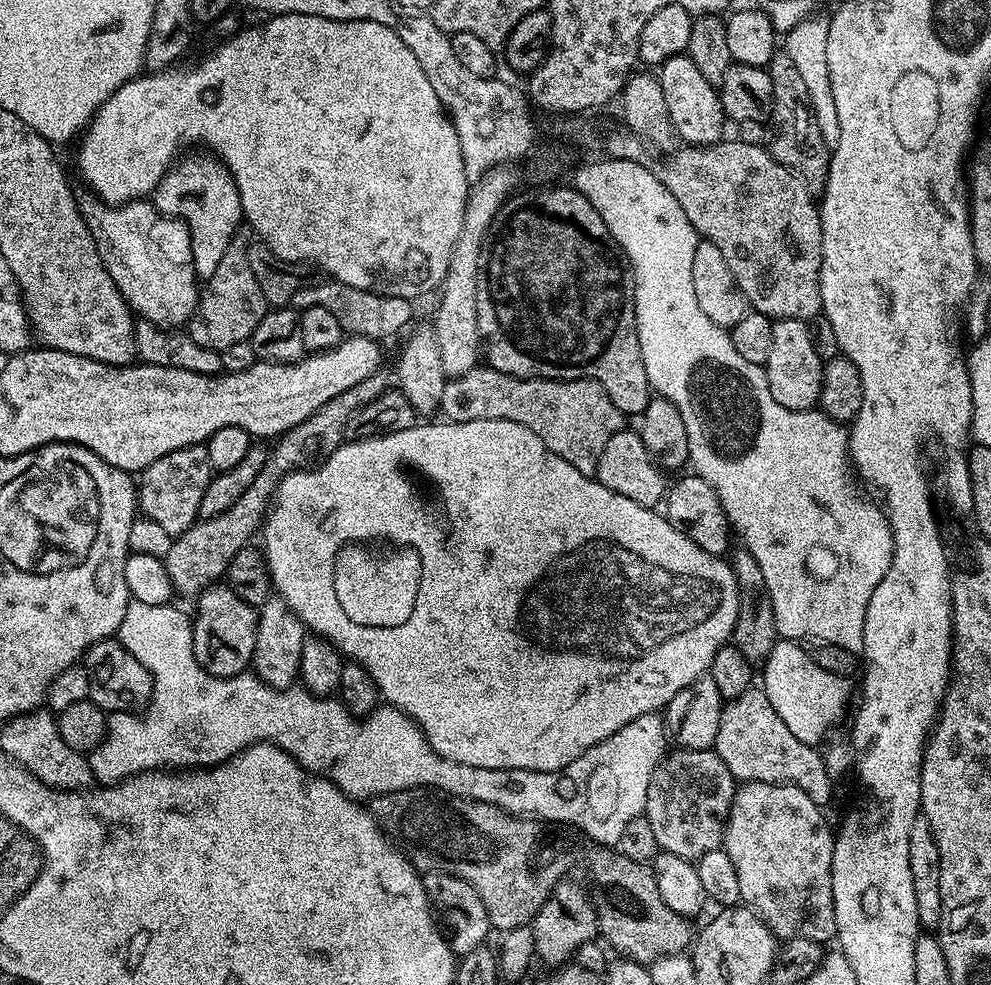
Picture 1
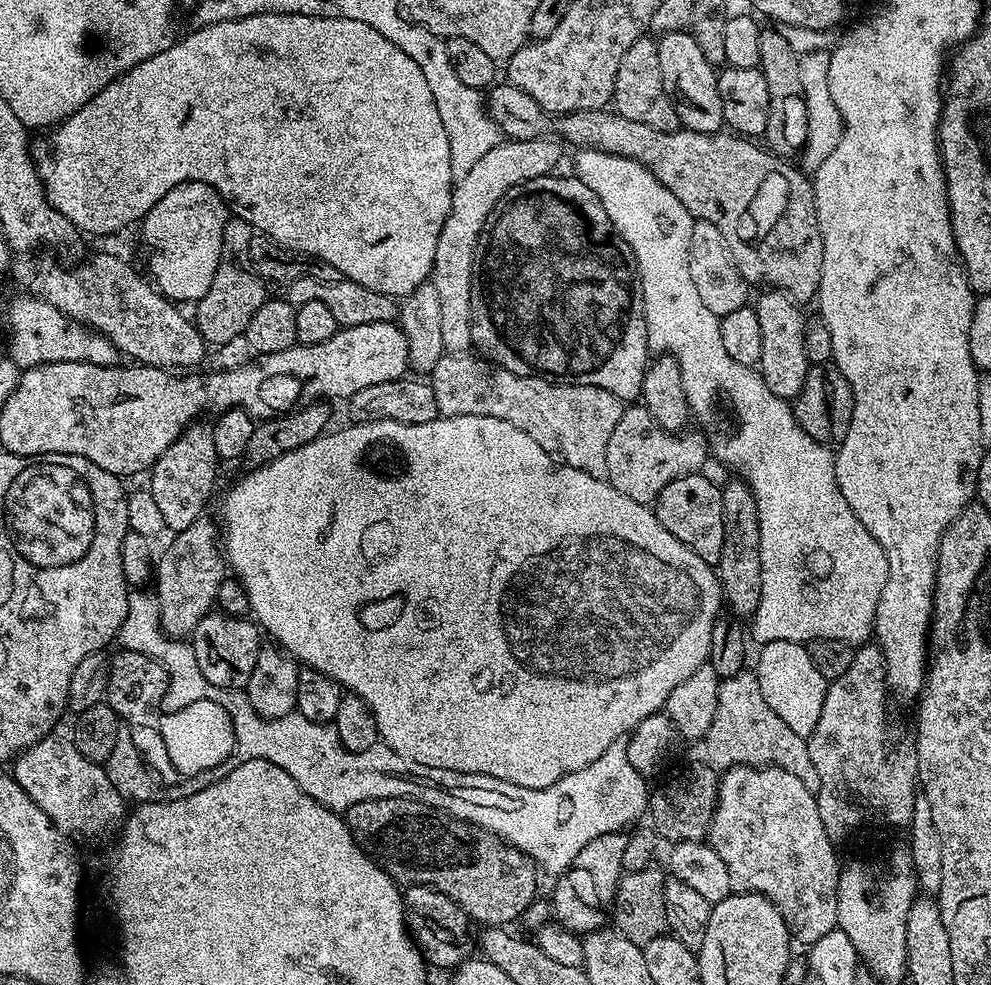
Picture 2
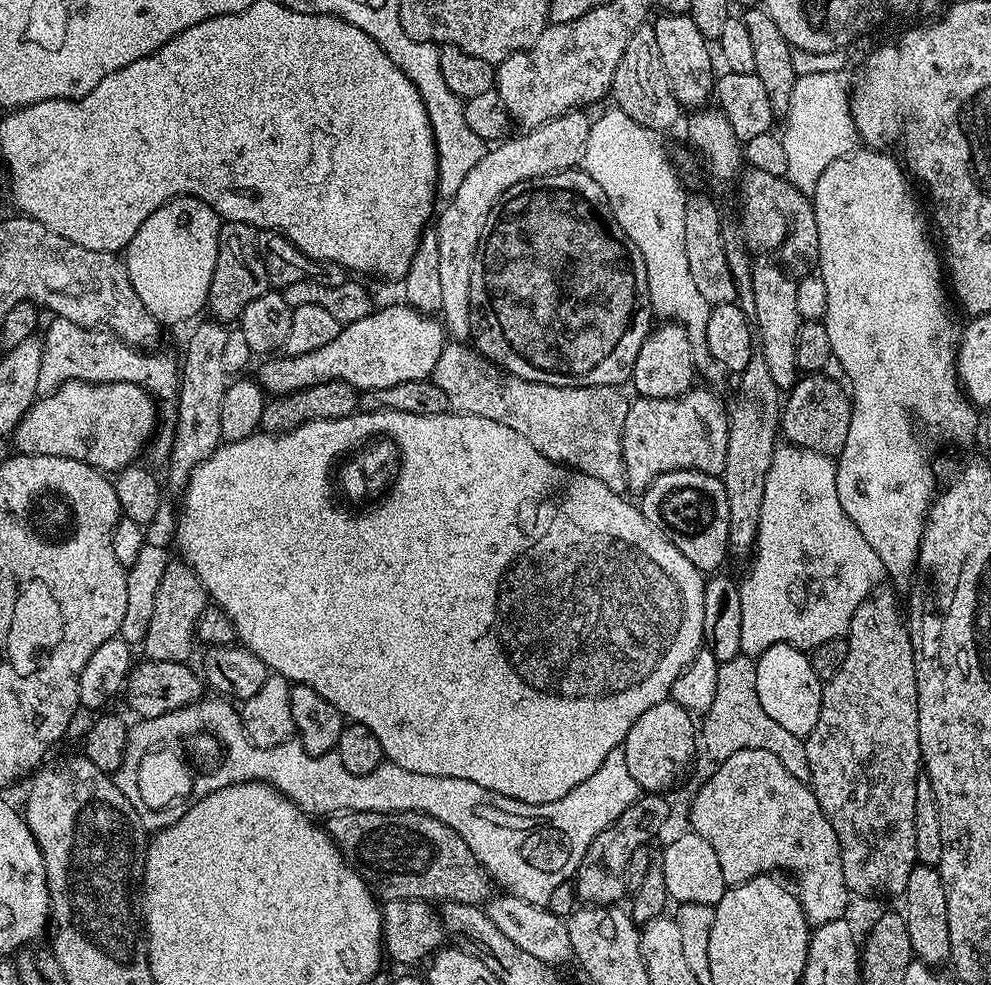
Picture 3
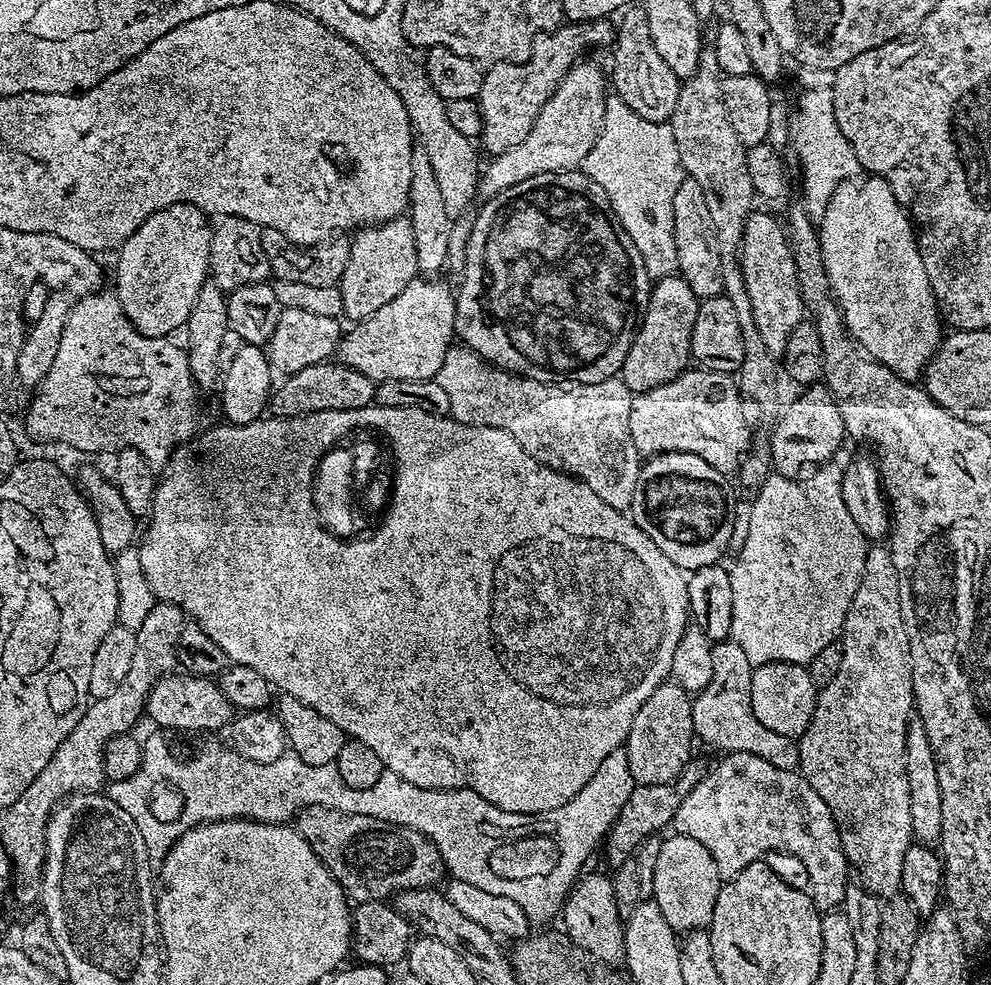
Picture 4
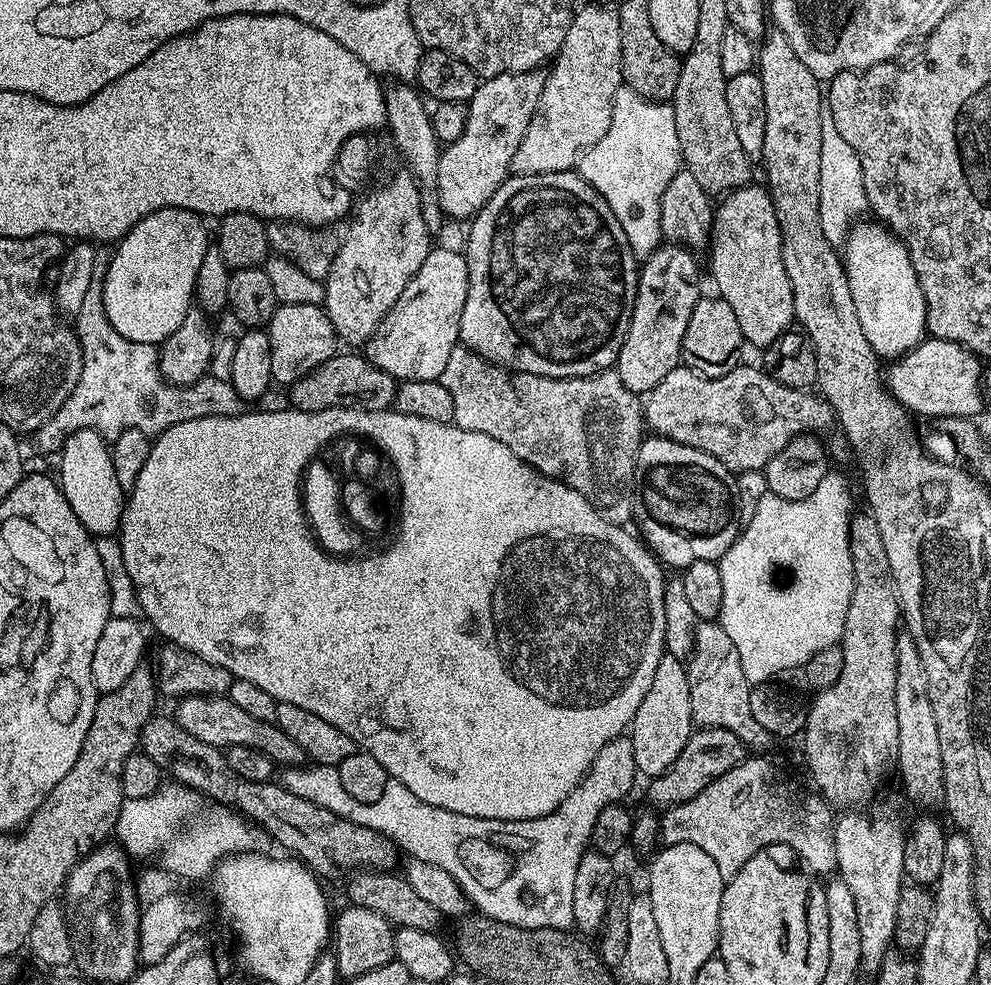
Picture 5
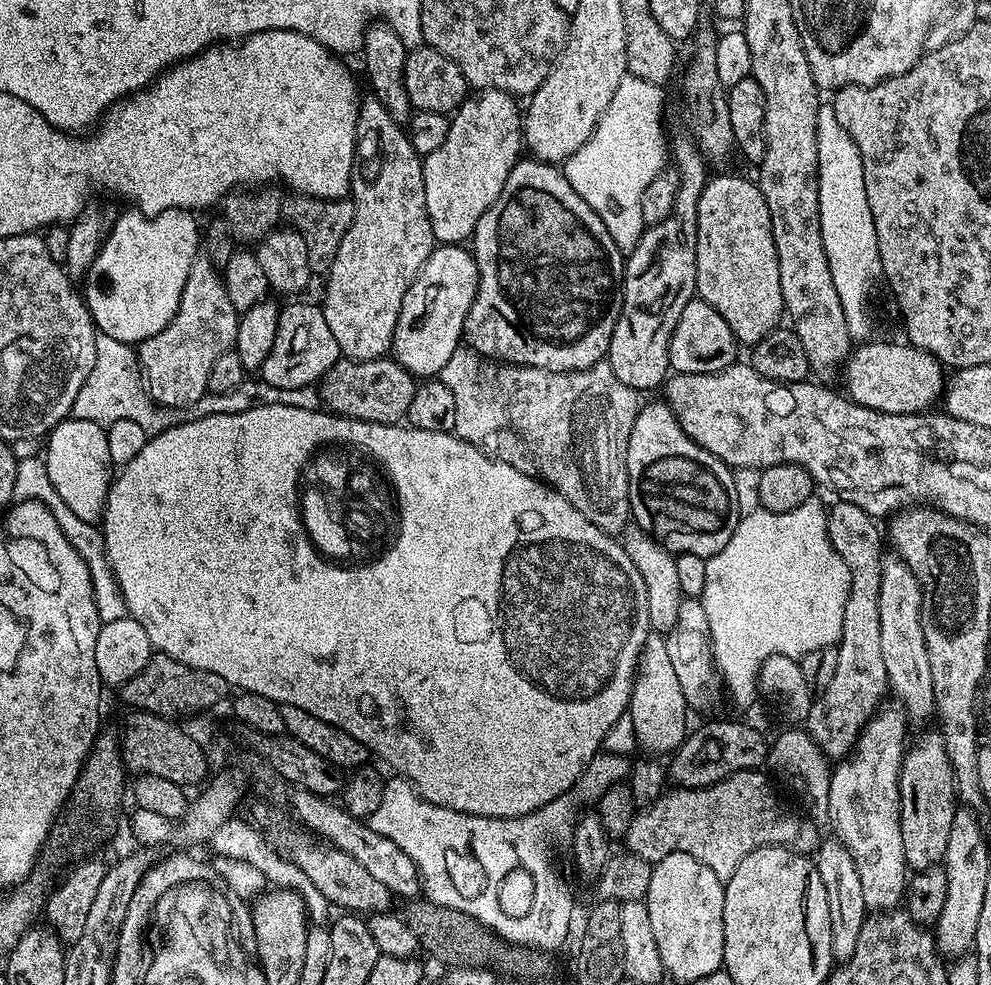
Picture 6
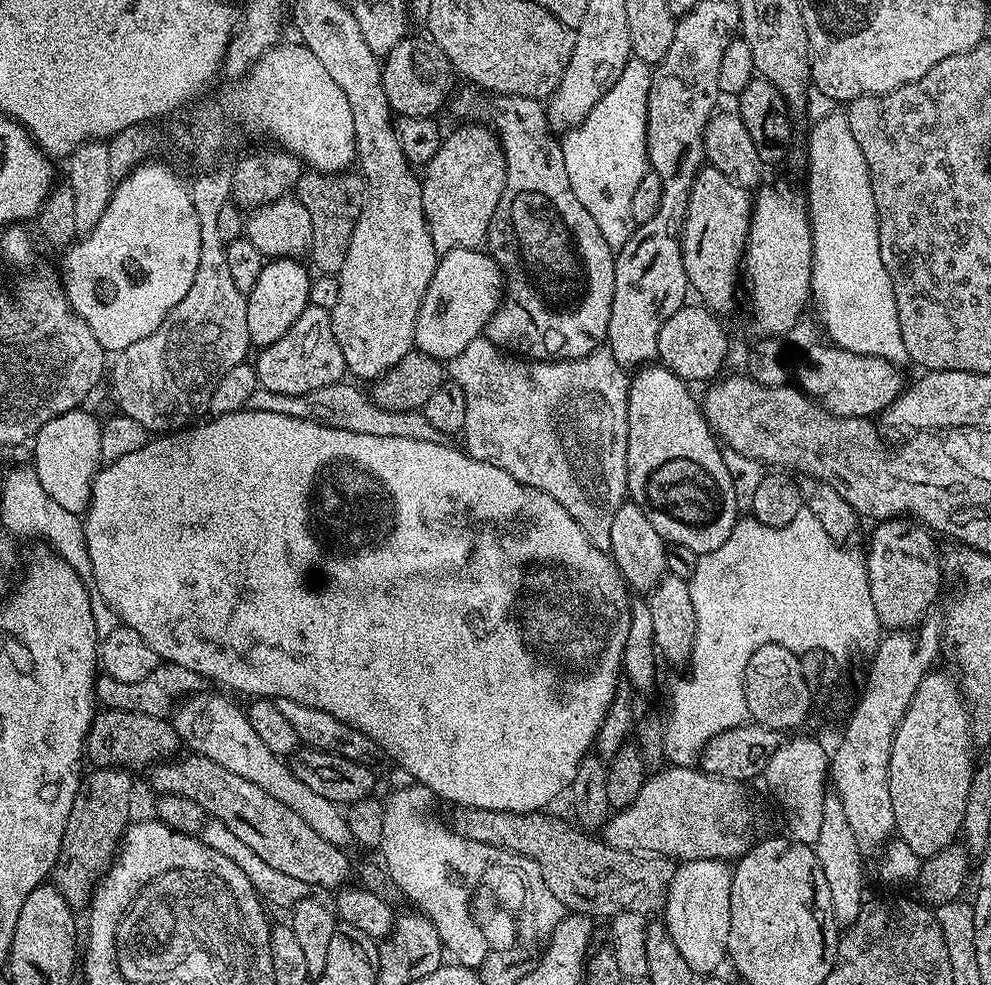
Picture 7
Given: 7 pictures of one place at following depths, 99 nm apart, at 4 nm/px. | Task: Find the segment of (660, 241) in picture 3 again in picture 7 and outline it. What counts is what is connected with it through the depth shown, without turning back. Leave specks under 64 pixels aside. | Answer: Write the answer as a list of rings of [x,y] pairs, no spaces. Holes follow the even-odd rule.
[[[630,59],[626,70],[602,94],[602,98],[586,114],[581,124],[569,128],[560,140],[566,174],[574,190],[574,198],[586,206],[586,214],[594,218],[594,226],[613,250],[619,250],[632,236],[631,195],[644,173],[649,171],[646,154],[646,102],[650,94],[652,68],[646,62]]]

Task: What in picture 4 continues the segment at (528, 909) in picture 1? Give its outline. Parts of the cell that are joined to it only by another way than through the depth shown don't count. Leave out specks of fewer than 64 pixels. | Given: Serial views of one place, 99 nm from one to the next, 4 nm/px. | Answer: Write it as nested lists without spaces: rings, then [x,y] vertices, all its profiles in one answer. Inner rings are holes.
[[[306,806],[294,817],[294,827],[300,832],[318,858],[331,870],[332,877],[344,889],[349,901],[364,904],[368,900],[387,901],[399,892],[415,888],[430,888],[439,885],[445,879],[444,860],[438,854],[434,842],[423,836],[418,830],[410,830],[401,824],[382,822],[382,818],[370,818],[366,814],[346,814],[330,806]]]

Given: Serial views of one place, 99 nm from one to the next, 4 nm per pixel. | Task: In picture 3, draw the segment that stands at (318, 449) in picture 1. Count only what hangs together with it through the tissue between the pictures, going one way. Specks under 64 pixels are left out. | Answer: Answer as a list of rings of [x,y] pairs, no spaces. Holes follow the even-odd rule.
[[[169,563],[166,574],[162,574],[162,582],[158,585],[158,594],[154,598],[154,614],[150,617],[150,626],[142,641],[143,655],[150,660],[185,663],[189,659],[187,656],[192,652],[196,626],[210,600],[187,563],[179,563]]]

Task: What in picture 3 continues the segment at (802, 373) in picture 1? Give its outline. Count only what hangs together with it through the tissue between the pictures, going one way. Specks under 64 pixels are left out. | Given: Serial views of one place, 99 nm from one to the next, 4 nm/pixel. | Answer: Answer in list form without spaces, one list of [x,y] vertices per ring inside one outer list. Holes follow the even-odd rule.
[[[775,262],[757,263],[752,269],[754,282],[754,328],[758,333],[758,355],[766,358],[770,378],[782,390],[791,390],[801,375],[794,358],[794,342],[798,338],[798,326],[802,319],[800,296],[796,293],[797,281]]]

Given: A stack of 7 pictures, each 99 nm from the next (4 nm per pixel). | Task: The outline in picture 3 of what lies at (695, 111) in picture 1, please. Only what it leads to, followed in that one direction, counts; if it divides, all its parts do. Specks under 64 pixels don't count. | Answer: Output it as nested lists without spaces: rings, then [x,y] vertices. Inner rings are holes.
[[[660,14],[657,15],[657,20],[654,20],[652,29],[654,30],[654,38],[658,38],[658,54],[662,54],[662,66],[666,66],[666,78],[670,82],[670,90],[674,94],[674,98],[679,102],[681,109],[684,110],[699,110],[709,103],[714,96],[714,71],[712,72],[712,56],[714,60],[714,52],[710,49],[710,41],[702,34],[702,30],[698,30],[698,26],[694,26],[691,15],[688,14]]]

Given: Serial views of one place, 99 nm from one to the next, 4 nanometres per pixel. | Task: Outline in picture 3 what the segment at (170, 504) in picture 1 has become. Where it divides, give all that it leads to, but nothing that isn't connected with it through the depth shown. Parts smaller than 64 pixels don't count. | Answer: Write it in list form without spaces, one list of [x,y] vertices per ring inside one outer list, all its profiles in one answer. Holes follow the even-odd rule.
[[[215,318],[207,319],[201,319],[201,324],[189,334],[188,345],[184,348],[184,360],[182,356],[182,367],[179,369],[180,390],[174,401],[176,424],[172,453],[166,465],[168,484],[176,490],[185,488],[196,465],[201,464],[222,443],[220,407],[224,389],[230,383],[230,373],[222,366],[222,345],[226,342],[229,329]]]

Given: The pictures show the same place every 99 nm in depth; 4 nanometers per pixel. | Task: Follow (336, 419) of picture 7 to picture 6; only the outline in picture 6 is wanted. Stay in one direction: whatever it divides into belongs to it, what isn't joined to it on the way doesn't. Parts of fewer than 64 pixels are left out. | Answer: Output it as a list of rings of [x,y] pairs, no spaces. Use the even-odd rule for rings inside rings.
[[[97,335],[97,358],[93,370],[74,399],[71,415],[78,420],[89,420],[95,424],[110,425],[119,420],[133,420],[149,434],[164,432],[174,424],[185,420],[197,420],[214,414],[238,414],[254,410],[258,406],[298,406],[302,410],[317,410],[321,407],[320,394],[315,387],[275,388],[262,378],[248,378],[233,390],[221,396],[205,394],[196,404],[187,408],[161,408],[150,399],[138,367],[138,352],[131,344],[118,342],[118,338]]]

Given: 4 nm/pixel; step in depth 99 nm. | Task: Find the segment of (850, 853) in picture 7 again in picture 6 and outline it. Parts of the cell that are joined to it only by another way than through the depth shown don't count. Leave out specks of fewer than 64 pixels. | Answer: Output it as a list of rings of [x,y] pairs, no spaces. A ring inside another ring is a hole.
[[[824,838],[814,853],[814,863],[818,870],[818,878],[822,878],[822,886],[826,886],[826,906],[830,906],[830,938],[832,954],[837,961],[845,962],[854,954],[858,943],[858,934],[862,931],[865,917],[870,909],[866,906],[866,898],[862,898],[862,881],[858,878],[858,866],[854,866],[854,858],[850,858],[850,850],[841,840]]]

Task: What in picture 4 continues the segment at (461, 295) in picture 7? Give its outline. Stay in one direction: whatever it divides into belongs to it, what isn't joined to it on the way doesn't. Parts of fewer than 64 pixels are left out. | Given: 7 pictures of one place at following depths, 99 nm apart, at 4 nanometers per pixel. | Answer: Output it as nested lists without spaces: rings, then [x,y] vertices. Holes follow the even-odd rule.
[[[417,278],[410,282],[410,286],[406,286],[406,290],[402,294],[398,294],[398,298],[394,298],[391,302],[386,302],[386,306],[374,310],[374,314],[370,318],[361,320],[351,325],[352,329],[345,331],[340,337],[340,346],[338,349],[339,363],[350,366],[354,370],[358,370],[358,374],[366,374],[366,378],[374,381],[381,380],[430,380],[435,378],[438,370],[442,366],[442,358],[446,358],[449,348],[453,347],[454,337],[456,336],[456,298],[453,289],[448,289],[440,278]]]

